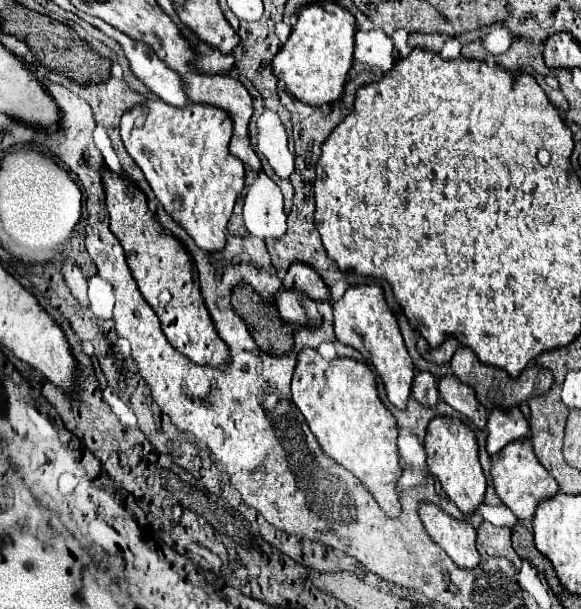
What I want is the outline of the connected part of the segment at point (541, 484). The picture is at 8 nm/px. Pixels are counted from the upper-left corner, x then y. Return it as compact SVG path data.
M530 440L512 442L510 446L506 446L506 450L502 450L502 454L496 456L496 460L492 464L492 478L494 478L494 488L496 488L498 498L528 528L532 528L532 518L534 518L534 512L536 512L538 504L544 498L548 500L548 498L552 498L552 496L556 496L560 492L560 486L554 480L554 476L538 462L538 458L536 458L536 454L532 450L532 442Z

